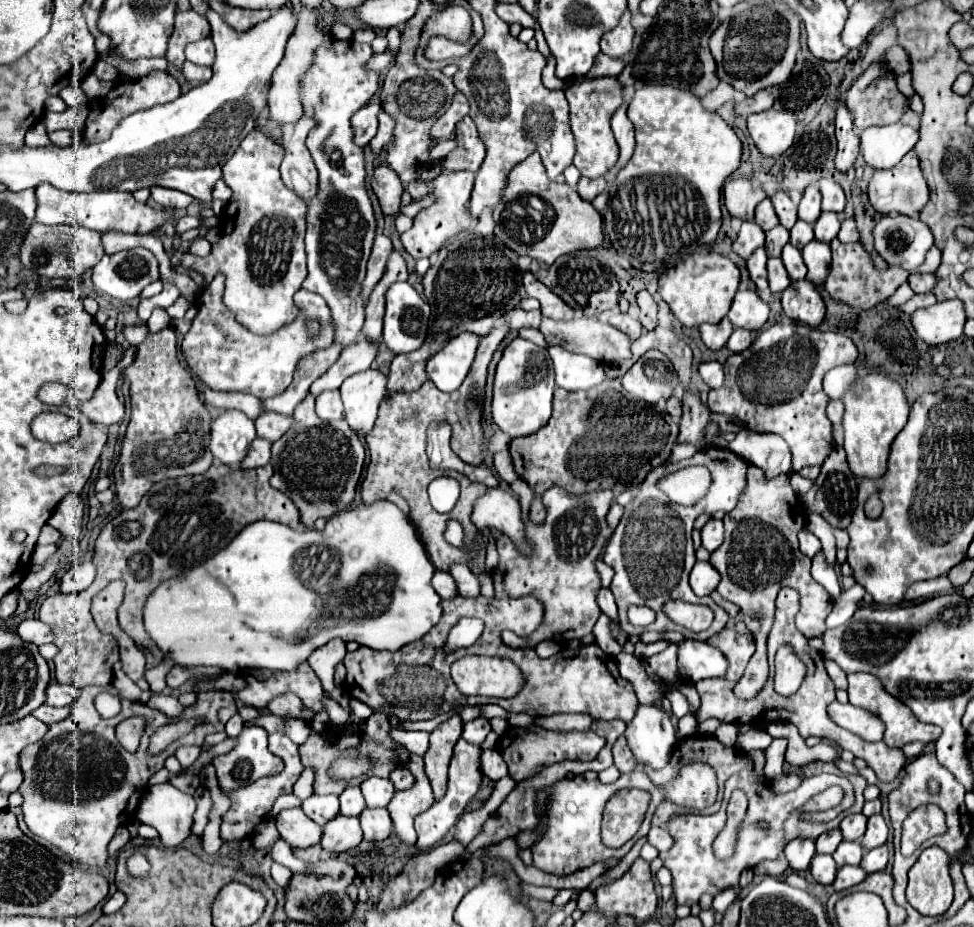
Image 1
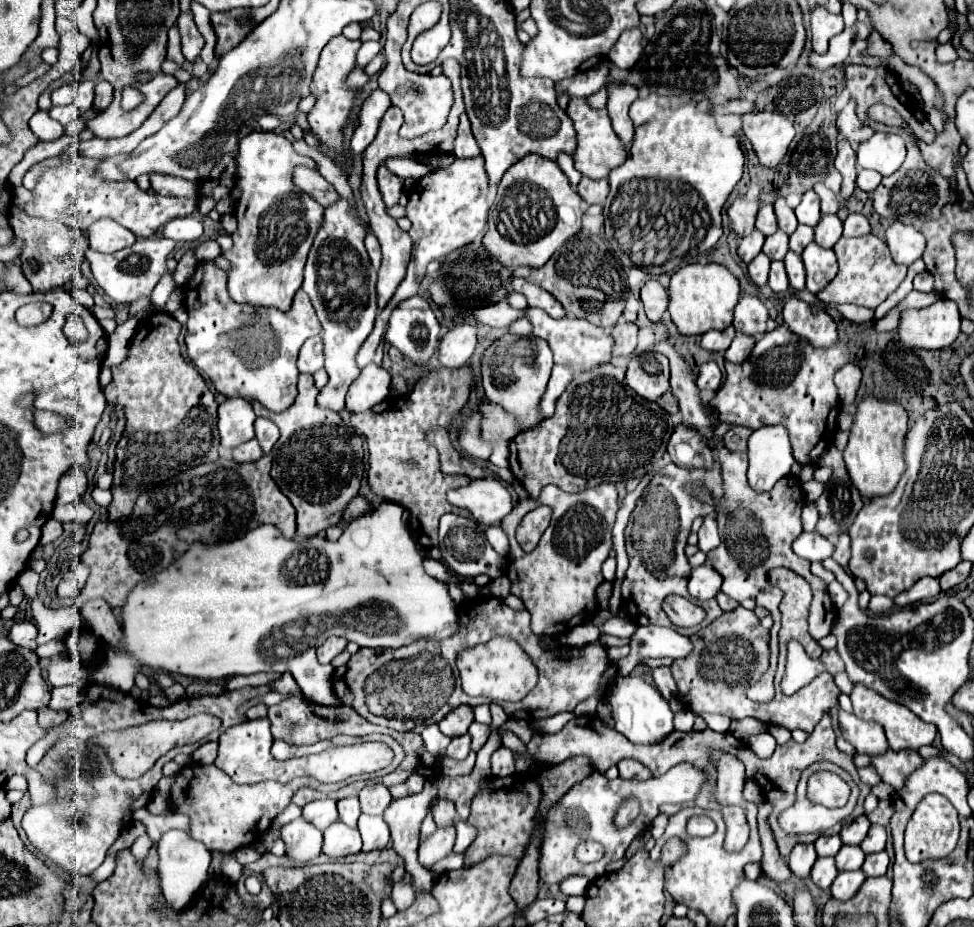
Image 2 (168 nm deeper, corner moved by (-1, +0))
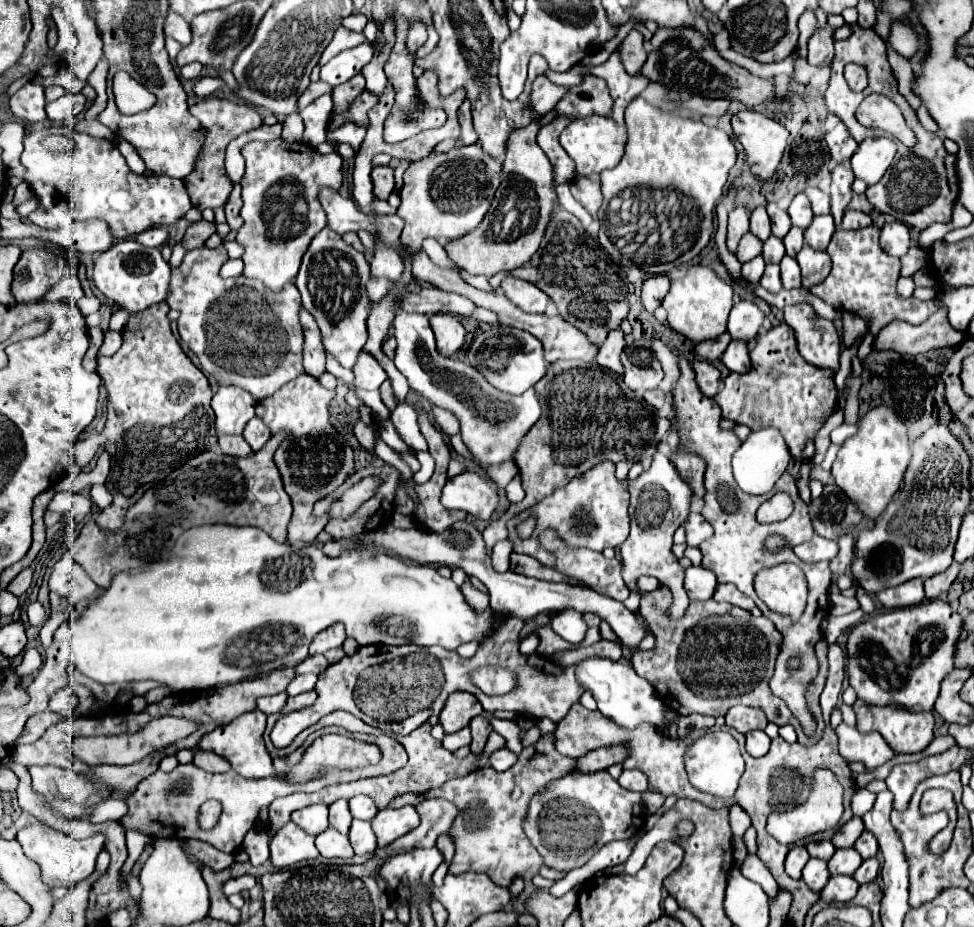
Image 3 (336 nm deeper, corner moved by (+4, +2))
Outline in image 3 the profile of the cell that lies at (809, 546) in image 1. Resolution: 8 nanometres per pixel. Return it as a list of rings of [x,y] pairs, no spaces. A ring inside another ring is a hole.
[[[814,536],[812,540],[808,540],[806,544],[798,544],[794,546],[794,554],[798,558],[802,558],[804,562],[820,562],[826,560],[830,562],[836,554],[838,554],[838,544],[820,536]]]

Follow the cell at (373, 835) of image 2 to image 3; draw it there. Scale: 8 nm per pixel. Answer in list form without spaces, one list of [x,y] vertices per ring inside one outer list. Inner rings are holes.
[[[354,820],[350,828],[350,844],[358,856],[374,854],[376,850],[376,836],[372,832],[370,822],[366,820]]]

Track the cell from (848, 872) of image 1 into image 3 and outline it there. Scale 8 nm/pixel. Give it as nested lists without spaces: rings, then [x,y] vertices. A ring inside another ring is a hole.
[[[832,876],[824,890],[820,892],[820,898],[824,902],[850,902],[858,892],[858,882],[852,876]]]

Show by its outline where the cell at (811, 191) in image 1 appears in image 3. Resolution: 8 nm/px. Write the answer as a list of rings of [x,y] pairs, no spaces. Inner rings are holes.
[[[798,194],[790,208],[788,208],[788,214],[792,218],[792,226],[798,226],[798,228],[808,228],[814,214],[812,214],[812,208],[810,208],[810,200],[806,200],[804,194]]]

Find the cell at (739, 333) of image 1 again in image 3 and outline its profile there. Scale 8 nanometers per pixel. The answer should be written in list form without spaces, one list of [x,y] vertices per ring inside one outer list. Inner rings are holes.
[[[732,340],[728,344],[728,348],[722,354],[722,364],[730,370],[730,372],[746,372],[750,370],[750,358],[748,358],[748,344],[740,342],[740,340]]]

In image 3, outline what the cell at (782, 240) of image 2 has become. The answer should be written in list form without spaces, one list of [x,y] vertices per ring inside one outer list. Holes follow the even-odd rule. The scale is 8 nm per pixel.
[[[770,236],[766,242],[764,242],[764,252],[762,252],[766,264],[772,264],[772,262],[780,262],[782,256],[784,256],[784,244],[780,238],[776,236]]]

